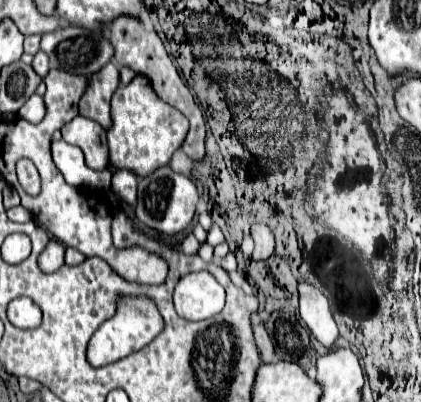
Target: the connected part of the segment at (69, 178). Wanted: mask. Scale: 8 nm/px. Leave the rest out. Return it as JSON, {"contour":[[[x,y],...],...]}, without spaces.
{"contour":[[[66,141],[52,143],[52,157],[58,171],[64,175],[68,185],[74,187],[90,187],[96,191],[104,191],[110,187],[110,171],[90,171],[86,161],[82,159],[82,149],[74,147]]]}

